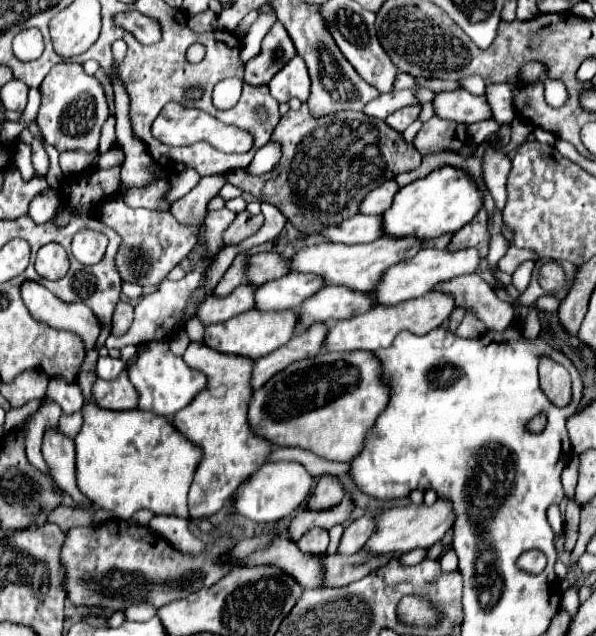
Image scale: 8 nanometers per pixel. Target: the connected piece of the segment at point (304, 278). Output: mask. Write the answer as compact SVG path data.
M293 271L281 279L261 285L255 293L255 305L263 311L297 311L301 303L313 297L313 293L317 293L317 289L321 289L323 285L325 281L315 273Z

